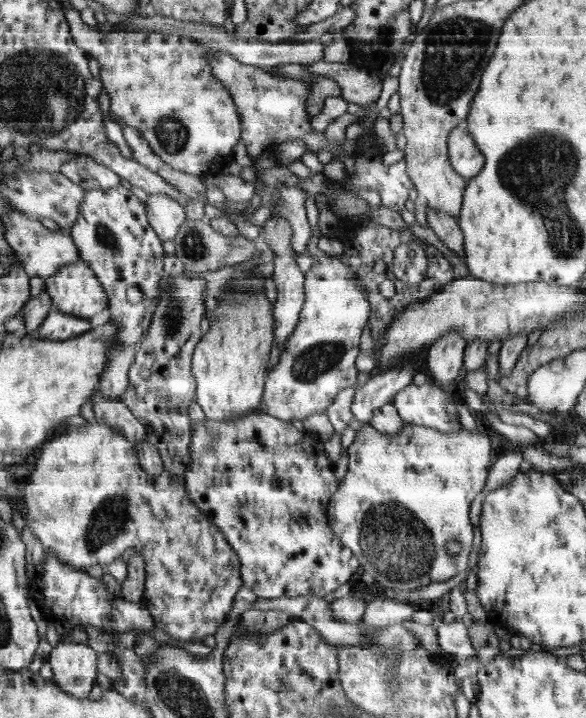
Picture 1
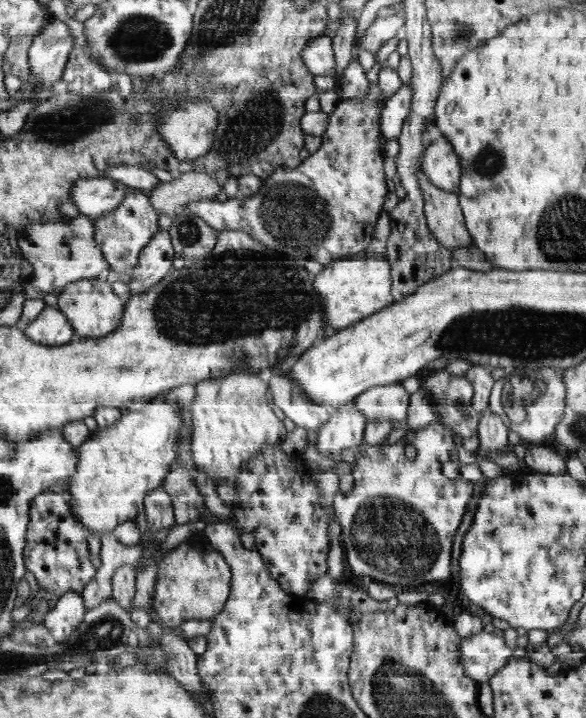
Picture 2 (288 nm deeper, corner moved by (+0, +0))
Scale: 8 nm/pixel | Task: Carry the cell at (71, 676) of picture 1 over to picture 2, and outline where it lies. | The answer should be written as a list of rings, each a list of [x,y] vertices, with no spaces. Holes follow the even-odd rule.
[[[71,592],[65,594],[55,610],[51,610],[45,616],[43,626],[49,630],[51,636],[51,644],[59,644],[59,642],[67,642],[85,622],[87,618],[87,602],[83,600],[83,594]]]

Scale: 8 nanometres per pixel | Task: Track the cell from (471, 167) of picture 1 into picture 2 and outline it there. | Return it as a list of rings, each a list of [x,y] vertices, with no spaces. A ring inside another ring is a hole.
[[[439,138],[425,148],[423,156],[423,170],[425,174],[445,192],[459,192],[459,182],[463,174],[463,158],[455,152],[447,138]]]

